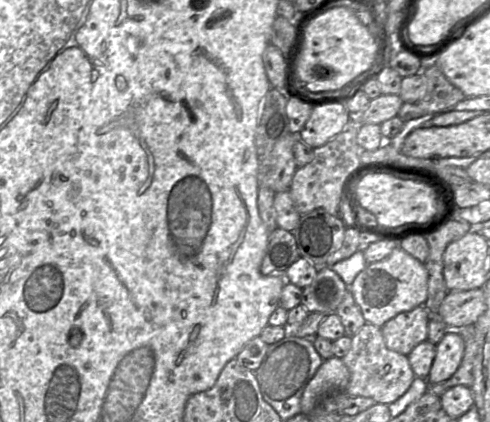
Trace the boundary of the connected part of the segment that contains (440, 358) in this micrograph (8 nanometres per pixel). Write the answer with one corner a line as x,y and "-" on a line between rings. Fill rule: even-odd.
448,329
436,346
436,356
427,377
428,384
437,384
450,378
458,369
465,351
463,337
453,329

